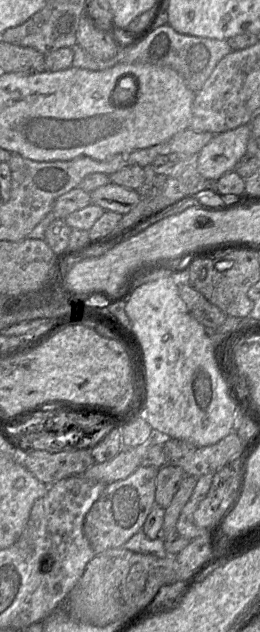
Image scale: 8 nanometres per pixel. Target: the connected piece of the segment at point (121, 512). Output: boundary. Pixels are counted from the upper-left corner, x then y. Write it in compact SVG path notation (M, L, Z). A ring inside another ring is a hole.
M139 466L123 480L107 484L85 516L83 530L95 554L122 547L139 532L155 504L156 483L160 468Z

